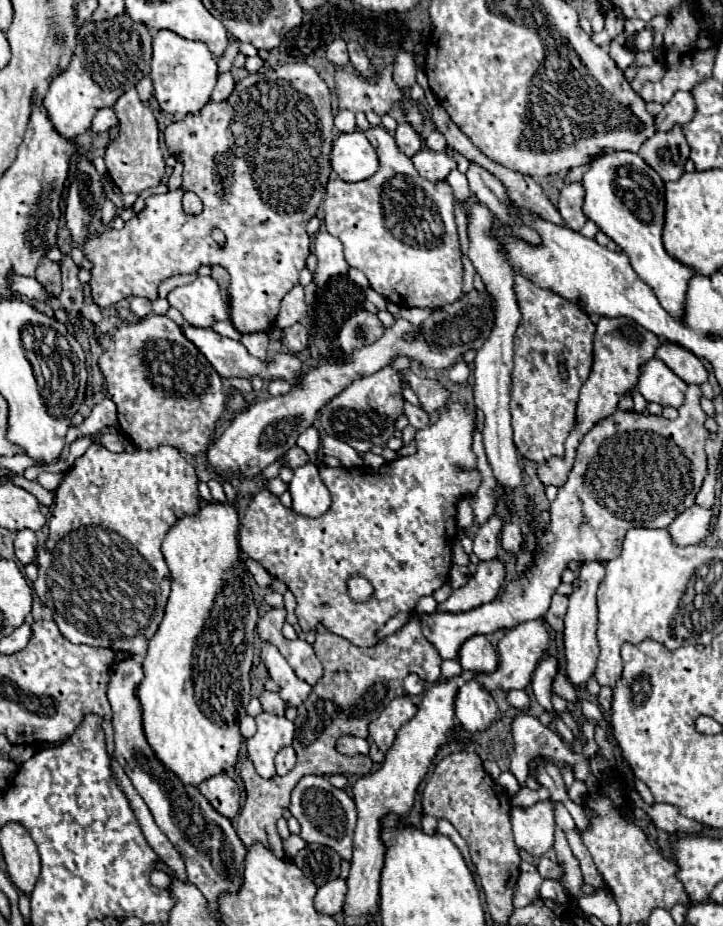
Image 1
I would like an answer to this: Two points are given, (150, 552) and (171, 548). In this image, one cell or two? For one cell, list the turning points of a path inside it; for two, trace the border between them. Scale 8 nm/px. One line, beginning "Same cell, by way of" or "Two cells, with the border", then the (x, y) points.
Two cells, with the border (166, 605), (171, 592), (171, 584), (170, 569), (162, 554), (162, 540), (166, 532), (180, 518), (183, 518), (186, 514), (194, 514), (201, 503)

